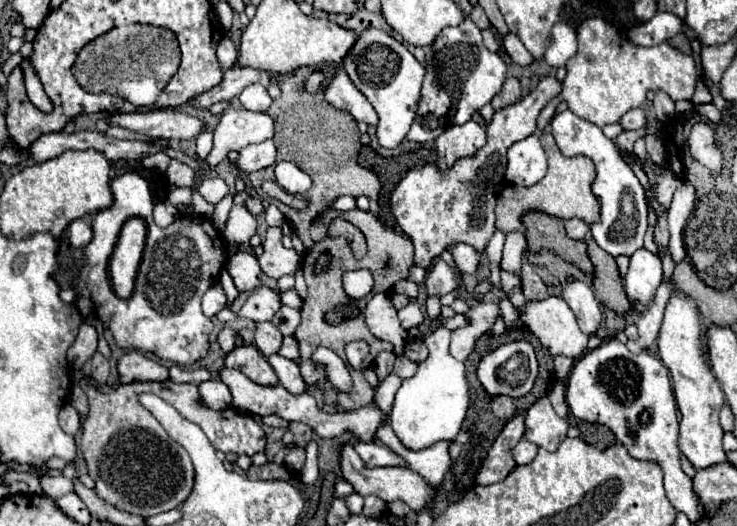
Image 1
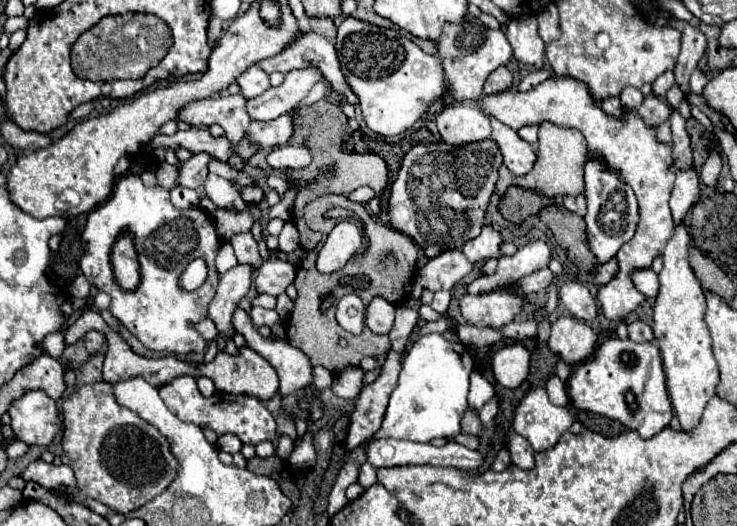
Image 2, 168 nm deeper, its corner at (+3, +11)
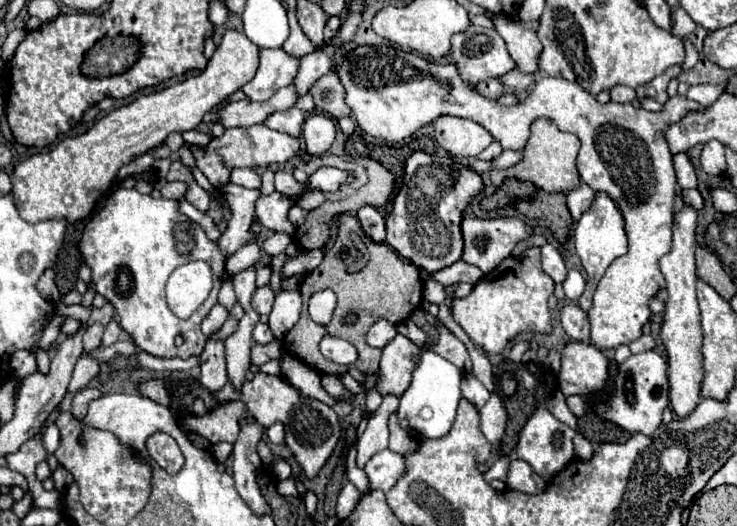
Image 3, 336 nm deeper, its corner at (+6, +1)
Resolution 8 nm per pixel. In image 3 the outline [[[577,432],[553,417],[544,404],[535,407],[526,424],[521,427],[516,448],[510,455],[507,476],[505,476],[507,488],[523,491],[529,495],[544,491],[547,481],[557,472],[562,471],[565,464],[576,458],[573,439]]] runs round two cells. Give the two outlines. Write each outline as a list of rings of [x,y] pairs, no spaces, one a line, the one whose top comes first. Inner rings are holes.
[[[540,404],[535,407],[535,411],[528,417],[526,424],[521,427],[517,445],[512,455],[527,461],[532,469],[547,482],[557,472],[562,471],[565,464],[576,458],[573,439],[577,432],[577,430],[571,429],[571,427],[562,423],[562,421],[558,421],[546,409],[544,404]]]
[[[510,455],[505,483],[507,488],[523,491],[529,495],[541,493],[547,484],[527,461],[518,459],[515,455]]]

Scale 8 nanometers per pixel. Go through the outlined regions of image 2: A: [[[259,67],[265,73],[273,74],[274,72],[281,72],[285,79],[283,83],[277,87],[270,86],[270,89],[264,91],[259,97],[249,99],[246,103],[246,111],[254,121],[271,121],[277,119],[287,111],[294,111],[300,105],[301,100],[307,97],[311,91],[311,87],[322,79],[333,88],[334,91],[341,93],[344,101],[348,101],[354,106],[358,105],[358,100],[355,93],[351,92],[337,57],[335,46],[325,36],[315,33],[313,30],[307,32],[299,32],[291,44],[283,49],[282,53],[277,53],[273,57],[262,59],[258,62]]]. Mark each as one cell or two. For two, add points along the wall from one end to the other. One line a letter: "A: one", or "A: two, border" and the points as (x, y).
A: two, border (284, 74), (294, 68), (313, 64), (319, 69), (324, 78)

